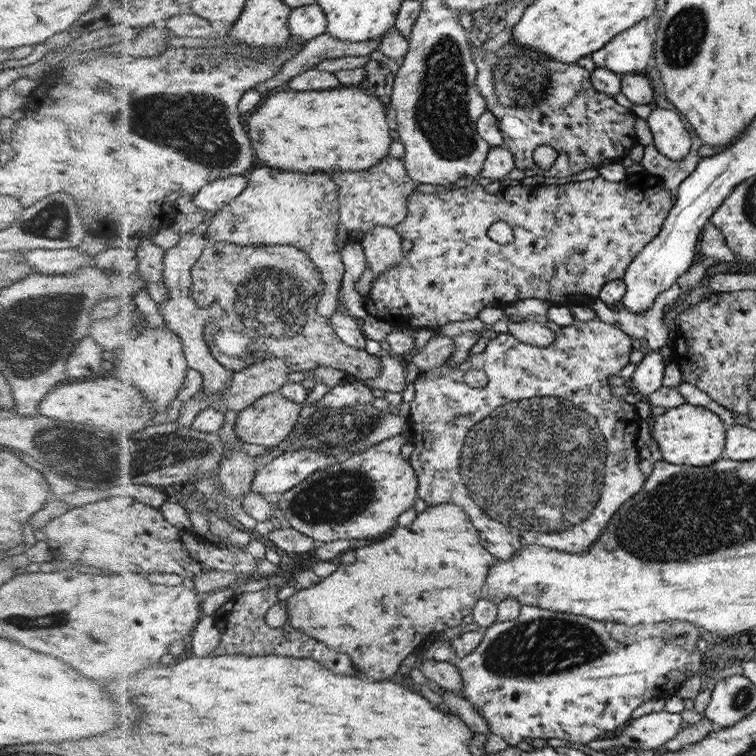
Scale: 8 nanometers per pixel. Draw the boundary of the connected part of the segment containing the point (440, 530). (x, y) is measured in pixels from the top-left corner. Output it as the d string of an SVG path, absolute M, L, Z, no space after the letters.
M440 503L428 507L422 513L416 515L415 520L408 527L396 526L392 534L380 542L366 545L356 549L358 559L351 565L339 565L335 574L324 578L320 584L312 588L303 588L299 590L291 599L287 600L288 622L294 628L309 634L312 638L326 642L336 651L348 653L351 655L357 668L366 672L370 678L378 680L391 680L397 673L400 663L408 654L414 653L428 636L436 632L444 632L448 628L456 628L463 623L462 618L473 612L477 601L482 598L485 581L489 576L489 570L499 561L487 548L481 543L479 530L473 525L467 512L456 503Z

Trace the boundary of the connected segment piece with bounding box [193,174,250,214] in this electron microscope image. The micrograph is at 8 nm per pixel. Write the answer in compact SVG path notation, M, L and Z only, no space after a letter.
M248 174L222 178L207 184L200 192L195 193L193 200L200 211L210 214L219 213L232 200L238 198L248 188L249 184Z

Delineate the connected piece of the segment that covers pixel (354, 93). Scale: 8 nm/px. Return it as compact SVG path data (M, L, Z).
M366 88L312 90L312 92L279 91L250 119L251 139L259 159L272 168L316 172L360 172L370 169L390 148L390 126L384 104L368 96Z

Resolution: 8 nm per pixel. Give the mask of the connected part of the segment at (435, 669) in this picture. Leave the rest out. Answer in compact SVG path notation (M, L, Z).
M424 655L420 659L419 667L426 678L436 682L440 688L464 697L462 679L454 661L449 663L448 661L430 660Z

